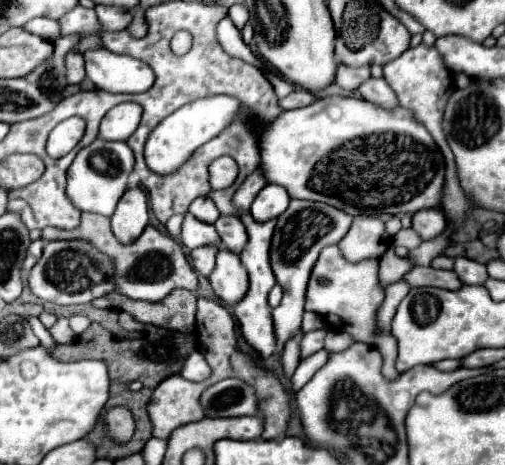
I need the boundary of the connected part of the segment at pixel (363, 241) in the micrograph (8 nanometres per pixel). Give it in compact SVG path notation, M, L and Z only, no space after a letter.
M358 215L346 237L338 243L342 255L352 263L364 259L380 259L390 247L390 235L384 229L384 221L374 215Z

